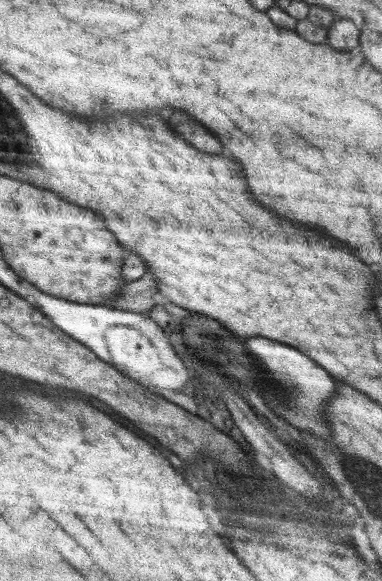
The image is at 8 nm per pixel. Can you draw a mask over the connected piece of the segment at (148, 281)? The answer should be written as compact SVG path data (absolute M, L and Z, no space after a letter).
M149 272L143 277L130 283L126 283L119 292L119 296L113 296L108 305L111 308L131 311L133 313L149 313L149 309L155 306L153 295L157 293L157 281Z

